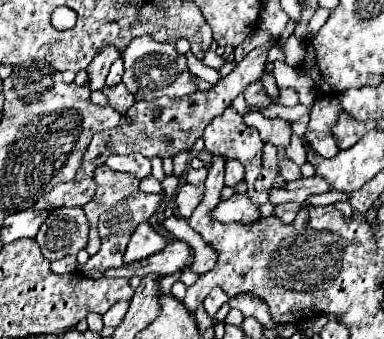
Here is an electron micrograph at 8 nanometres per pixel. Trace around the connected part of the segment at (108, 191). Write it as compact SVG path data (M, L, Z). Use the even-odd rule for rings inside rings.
M104 164L98 166L98 170L94 170L94 182L96 182L96 194L84 206L88 224L90 224L90 236L88 236L88 244L86 244L86 252L90 256L94 256L100 250L100 236L98 236L98 228L96 228L100 214L110 210L110 206L114 206L122 198L128 198L130 194L138 192L138 186L140 186L140 180L134 178L134 174L114 172Z

